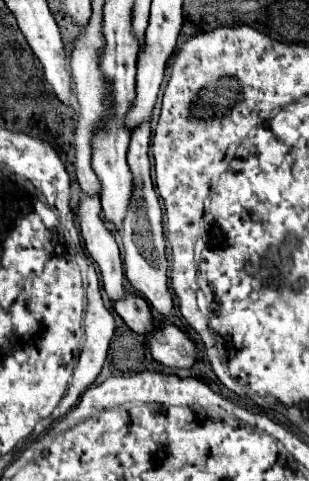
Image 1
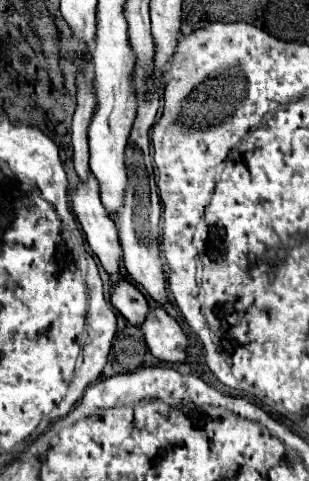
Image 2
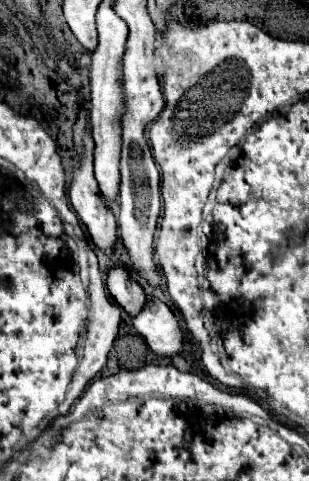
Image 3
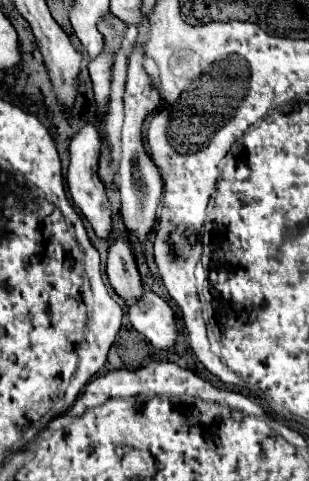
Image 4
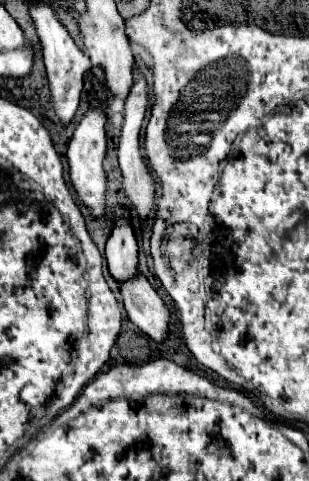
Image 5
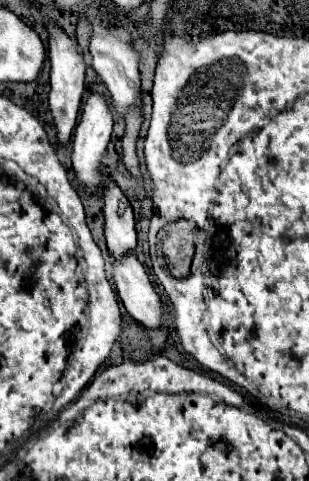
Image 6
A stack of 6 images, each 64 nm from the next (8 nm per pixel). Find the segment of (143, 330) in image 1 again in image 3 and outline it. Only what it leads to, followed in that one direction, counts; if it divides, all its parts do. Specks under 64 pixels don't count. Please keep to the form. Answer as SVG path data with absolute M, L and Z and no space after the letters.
M116 260L114 266L108 270L108 292L130 316L138 314L146 302L142 286L132 278L132 270L124 266L124 262Z

